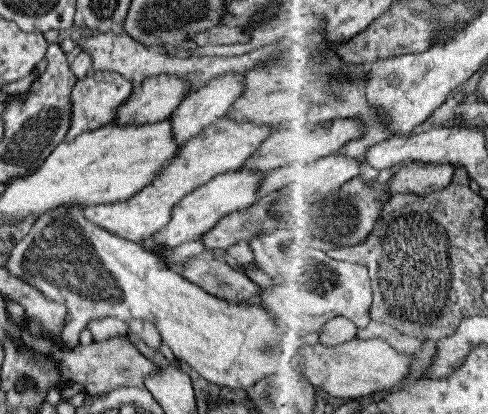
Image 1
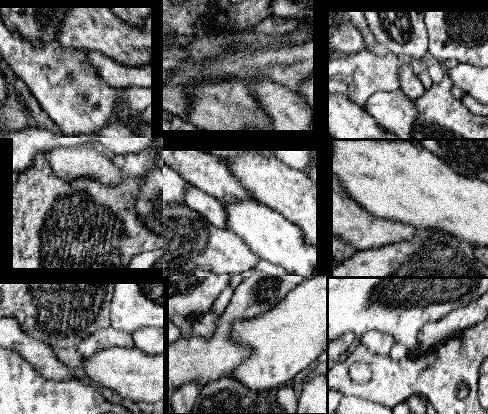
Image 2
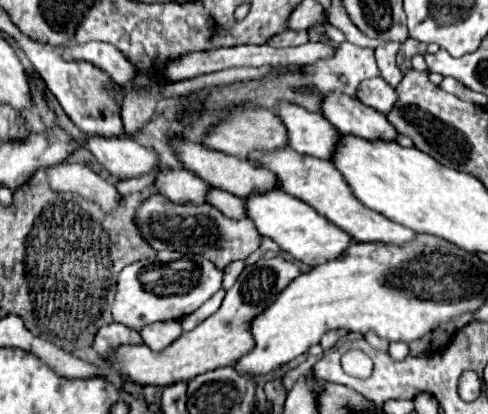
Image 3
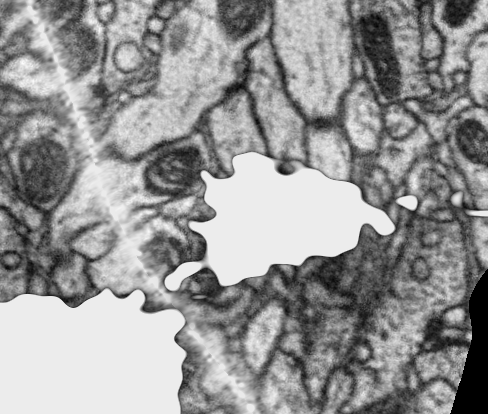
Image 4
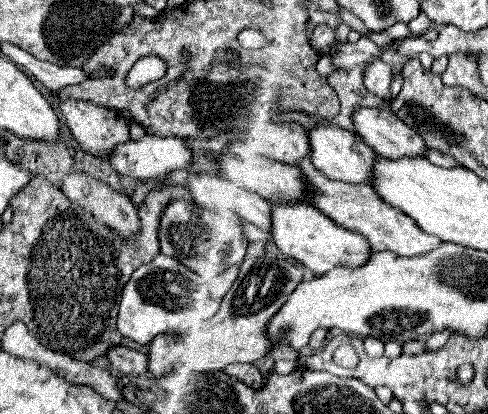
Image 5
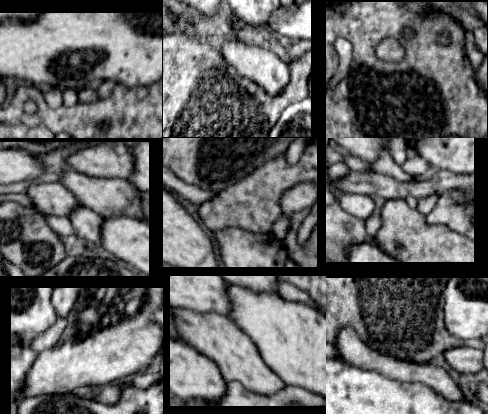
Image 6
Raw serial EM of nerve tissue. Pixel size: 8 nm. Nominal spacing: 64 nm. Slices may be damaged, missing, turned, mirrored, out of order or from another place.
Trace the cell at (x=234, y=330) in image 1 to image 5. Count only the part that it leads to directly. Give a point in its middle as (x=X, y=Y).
(x=392, y=297)

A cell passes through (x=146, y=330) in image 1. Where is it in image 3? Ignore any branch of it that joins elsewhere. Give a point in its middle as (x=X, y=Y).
(x=328, y=340)

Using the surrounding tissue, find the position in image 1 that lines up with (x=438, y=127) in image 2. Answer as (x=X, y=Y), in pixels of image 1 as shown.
(x=56, y=105)

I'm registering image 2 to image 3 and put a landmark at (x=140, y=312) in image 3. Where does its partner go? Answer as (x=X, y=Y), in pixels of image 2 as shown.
(x=138, y=320)

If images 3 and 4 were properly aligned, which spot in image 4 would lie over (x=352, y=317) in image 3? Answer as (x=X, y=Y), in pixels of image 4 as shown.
(x=171, y=74)

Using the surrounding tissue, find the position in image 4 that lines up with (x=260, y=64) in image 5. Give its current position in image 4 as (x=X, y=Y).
(x=397, y=253)

